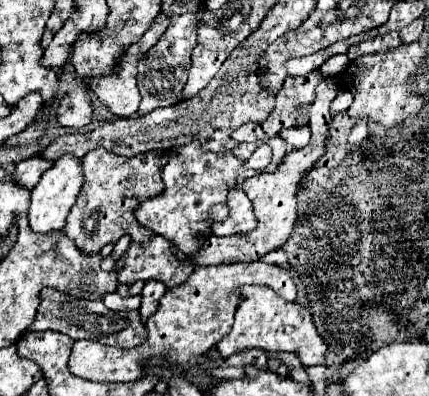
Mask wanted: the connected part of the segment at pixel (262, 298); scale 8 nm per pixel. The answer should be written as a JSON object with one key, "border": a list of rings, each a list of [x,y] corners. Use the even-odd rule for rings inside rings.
{"border":[[[261,285],[239,287],[237,295],[243,299],[237,305],[233,329],[217,343],[217,351],[221,353],[221,357],[229,357],[229,355],[233,355],[241,349],[247,349],[247,347],[259,347],[259,349],[267,349],[267,351],[293,349],[293,353],[301,359],[304,366],[323,365],[325,363],[327,345],[319,337],[307,307],[285,301],[275,291],[261,287]]]}

